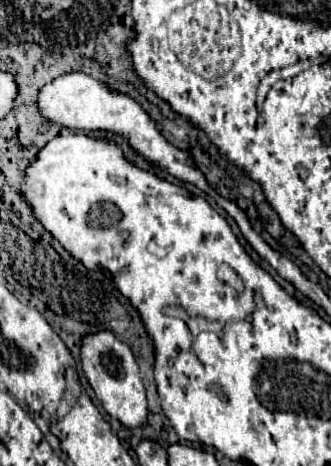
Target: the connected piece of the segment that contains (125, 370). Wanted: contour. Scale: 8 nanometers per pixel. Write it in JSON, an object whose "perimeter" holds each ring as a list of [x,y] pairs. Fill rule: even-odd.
{"perimeter":[[[96,331],[82,337],[80,345],[80,359],[84,375],[94,389],[98,401],[106,409],[106,413],[114,419],[118,419],[126,427],[138,427],[146,421],[148,407],[146,407],[146,395],[144,385],[140,379],[138,365],[134,361],[132,349],[120,341],[112,331]]]}

